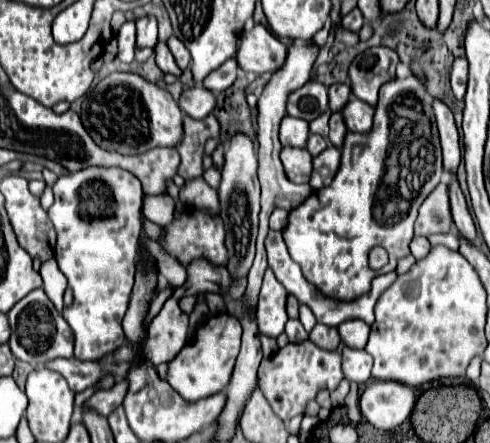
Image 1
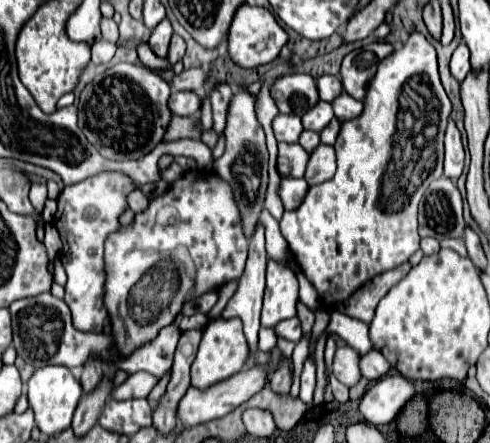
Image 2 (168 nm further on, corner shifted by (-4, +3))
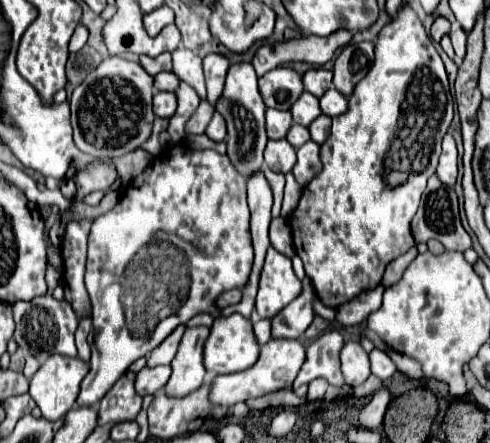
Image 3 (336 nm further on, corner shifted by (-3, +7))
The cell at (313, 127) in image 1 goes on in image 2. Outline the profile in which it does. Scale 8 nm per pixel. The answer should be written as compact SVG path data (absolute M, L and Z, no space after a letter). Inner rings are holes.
M319 101L313 109L309 109L309 113L303 115L303 127L309 129L309 131L317 131L321 133L333 119L333 107L331 103L325 103L325 101Z

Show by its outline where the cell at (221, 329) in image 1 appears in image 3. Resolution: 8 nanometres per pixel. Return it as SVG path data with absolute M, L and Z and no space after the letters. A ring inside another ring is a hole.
M234 313L214 319L210 337L204 345L204 367L210 373L236 373L258 361L260 347L250 319Z

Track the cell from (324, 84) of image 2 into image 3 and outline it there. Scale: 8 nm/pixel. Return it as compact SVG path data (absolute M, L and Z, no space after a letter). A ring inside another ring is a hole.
M310 69L302 75L302 83L304 83L304 91L322 97L328 87L332 87L332 71L328 69Z

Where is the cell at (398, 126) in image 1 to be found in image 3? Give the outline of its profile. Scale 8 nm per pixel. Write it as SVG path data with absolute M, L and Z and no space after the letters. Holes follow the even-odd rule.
M410 3L402 5L400 11L398 11L398 17L392 19L390 23L386 23L382 27L382 31L378 33L378 39L374 43L374 63L370 67L370 71L366 73L366 77L356 85L356 89L352 91L352 95L348 97L348 111L334 117L332 119L332 133L330 137L320 145L320 161L322 161L322 171L304 187L302 191L302 197L300 197L300 203L298 207L294 209L294 213L290 215L290 227L292 227L292 239L294 239L294 249L296 253L300 255L300 259L304 261L304 269L306 269L306 275L312 279L312 285L316 289L316 295L318 299L330 307L330 309L336 309L338 305L344 305L348 301L352 301L354 297L358 297L362 291L368 291L368 289L374 289L382 275L384 275L384 269L386 265L396 259L400 253L406 253L412 245L414 245L414 237L410 233L410 221L418 209L418 203L420 203L420 197L426 189L426 181L430 179L430 175L434 175L436 171L436 165L438 165L438 157L440 157L440 141L442 137L446 135L450 123L452 123L452 111L454 111L454 101L452 101L452 95L450 95L450 89L448 89L448 77L446 77L446 71L444 71L444 65L442 65L442 59L432 43L432 39L428 37L428 33L424 31L422 27L422 21L418 19L416 11L410 7Z

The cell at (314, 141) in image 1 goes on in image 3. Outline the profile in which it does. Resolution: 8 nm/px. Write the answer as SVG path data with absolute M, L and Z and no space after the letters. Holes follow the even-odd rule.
M292 125L290 127L290 131L288 131L288 135L286 135L286 139L288 139L288 143L292 145L292 147L300 147L300 145L304 145L306 141L310 141L310 133L308 133L308 129L306 127L302 127L302 125Z

